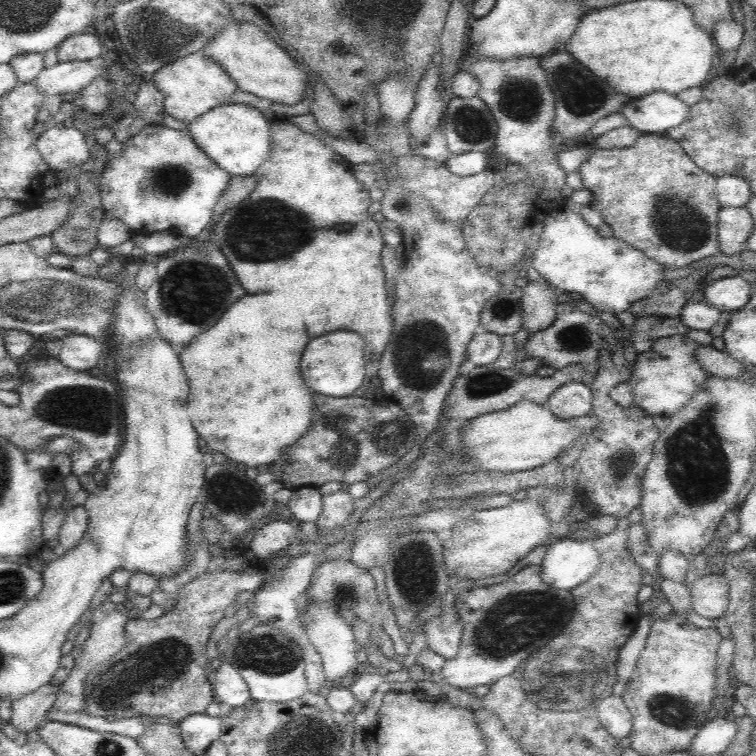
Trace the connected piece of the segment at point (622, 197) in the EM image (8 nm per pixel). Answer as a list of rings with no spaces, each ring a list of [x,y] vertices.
[[[643,133],[632,146],[627,146],[626,148],[594,148],[588,153],[588,158],[582,162],[577,172],[581,176],[583,188],[592,191],[593,201],[591,206],[600,212],[605,223],[611,228],[613,235],[620,240],[624,240],[624,242],[628,242],[630,247],[638,248],[638,251],[646,254],[646,257],[662,265],[664,269],[681,268],[683,271],[686,271],[692,262],[720,253],[721,245],[718,242],[717,216],[719,215],[721,206],[715,193],[716,177],[700,170],[700,168],[695,165],[695,162],[684,152],[682,145],[672,140],[669,136]]]

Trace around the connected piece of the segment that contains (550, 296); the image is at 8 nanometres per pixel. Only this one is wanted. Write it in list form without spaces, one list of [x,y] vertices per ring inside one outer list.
[[[528,281],[522,293],[522,327],[532,334],[556,320],[558,293],[548,282]]]

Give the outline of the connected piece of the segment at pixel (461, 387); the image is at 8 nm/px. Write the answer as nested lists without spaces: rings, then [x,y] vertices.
[[[464,360],[459,366],[460,374],[458,381],[453,384],[442,408],[442,413],[446,413],[450,418],[462,418],[468,421],[474,420],[477,416],[491,412],[506,410],[520,402],[529,400],[536,404],[544,404],[553,396],[553,393],[568,382],[586,381],[586,371],[581,364],[570,364],[561,369],[556,369],[552,376],[525,376],[514,367],[500,368],[494,363],[486,365],[476,365],[470,360]]]

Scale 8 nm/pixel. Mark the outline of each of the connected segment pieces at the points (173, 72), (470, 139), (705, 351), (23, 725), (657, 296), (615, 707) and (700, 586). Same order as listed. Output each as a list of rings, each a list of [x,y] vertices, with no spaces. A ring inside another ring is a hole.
[[[204,50],[178,58],[160,68],[152,76],[156,87],[164,95],[163,110],[186,124],[194,122],[202,114],[220,104],[232,102],[232,94],[239,92],[236,83],[218,63],[206,56]]]
[[[453,96],[444,113],[442,131],[446,133],[447,145],[451,153],[463,153],[474,148],[482,152],[486,152],[488,148],[493,149],[498,134],[498,123],[482,99],[477,96],[467,99]]]
[[[711,345],[698,346],[698,363],[704,371],[718,378],[738,378],[748,372],[748,365],[732,358],[726,351],[718,350]]]
[[[43,684],[38,690],[11,702],[12,723],[21,732],[29,733],[47,721],[46,714],[54,706],[57,686]]]
[[[670,283],[670,288],[666,292],[655,292],[648,297],[633,302],[629,311],[633,313],[634,317],[646,314],[678,317],[685,301],[685,291]]]
[[[612,693],[593,707],[597,709],[600,723],[613,738],[619,739],[630,736],[633,718],[621,696]]]
[[[709,570],[693,584],[691,608],[707,619],[723,618],[729,605],[729,584],[724,575]]]

